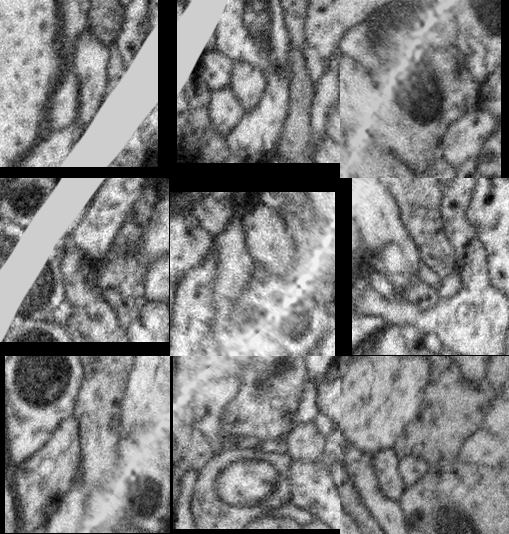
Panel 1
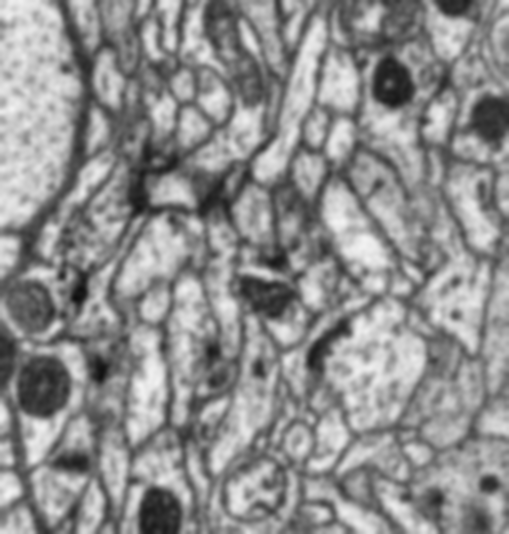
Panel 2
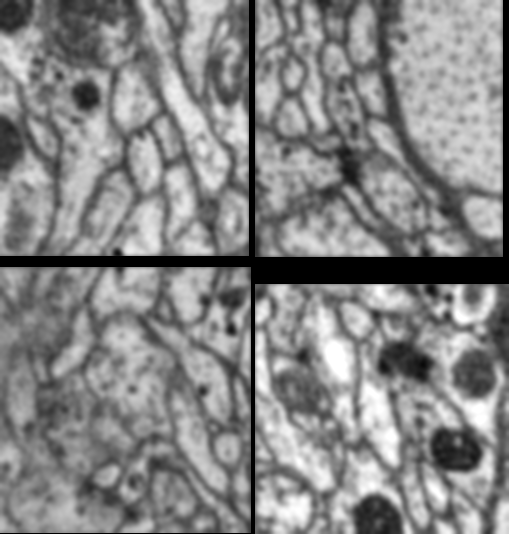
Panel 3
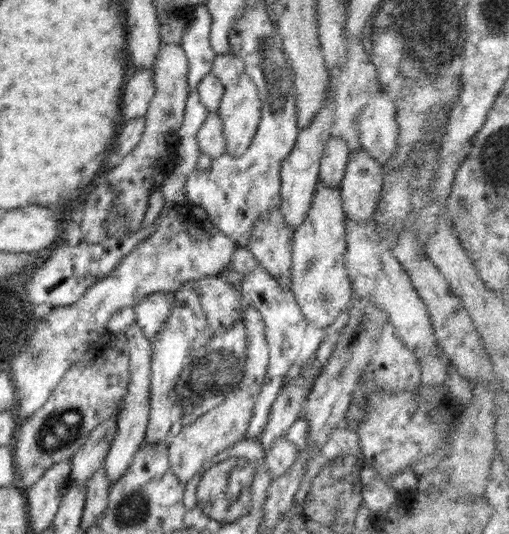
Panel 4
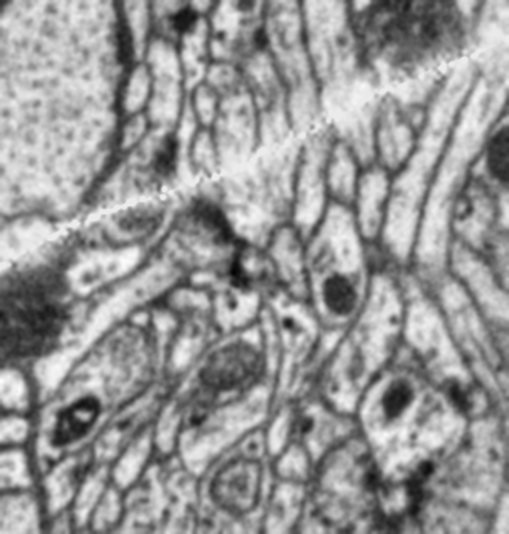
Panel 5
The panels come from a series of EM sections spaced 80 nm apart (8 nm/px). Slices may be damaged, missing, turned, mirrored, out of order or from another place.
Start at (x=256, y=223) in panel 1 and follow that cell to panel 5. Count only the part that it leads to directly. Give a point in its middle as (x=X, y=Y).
(x=286, y=249)

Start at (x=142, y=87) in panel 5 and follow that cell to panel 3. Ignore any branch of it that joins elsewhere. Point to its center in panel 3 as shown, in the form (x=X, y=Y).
(x=370, y=86)

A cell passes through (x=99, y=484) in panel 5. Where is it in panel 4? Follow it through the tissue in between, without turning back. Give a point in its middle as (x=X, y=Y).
(x=66, y=526)

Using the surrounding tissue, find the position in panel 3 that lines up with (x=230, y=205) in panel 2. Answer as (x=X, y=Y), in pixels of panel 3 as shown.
(x=264, y=191)

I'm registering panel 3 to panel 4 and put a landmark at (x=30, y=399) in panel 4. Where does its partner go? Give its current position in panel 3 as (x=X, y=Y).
(x=478, y=415)

